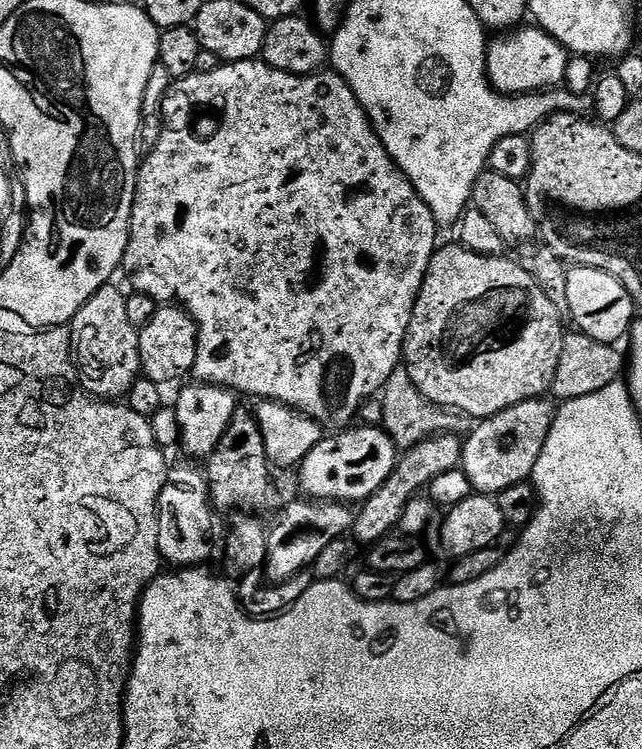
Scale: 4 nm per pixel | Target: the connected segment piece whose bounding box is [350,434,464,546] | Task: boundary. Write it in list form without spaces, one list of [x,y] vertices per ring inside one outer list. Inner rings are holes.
[[[441,434],[431,436],[423,444],[405,451],[397,459],[396,468],[390,474],[390,478],[386,478],[383,486],[369,500],[359,505],[360,510],[358,508],[355,513],[355,523],[350,531],[355,543],[375,546],[380,540],[393,535],[401,527],[403,512],[407,504],[417,494],[423,493],[434,482],[434,478],[447,472],[455,472],[461,467],[463,448],[464,445],[459,435]]]

